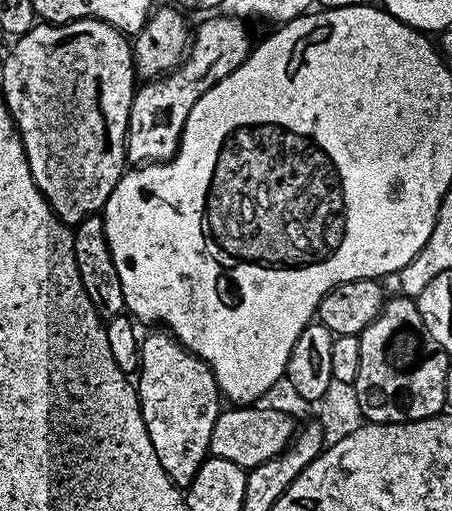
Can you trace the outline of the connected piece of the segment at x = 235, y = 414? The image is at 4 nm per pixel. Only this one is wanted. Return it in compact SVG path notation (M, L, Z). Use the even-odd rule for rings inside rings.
M229 406L217 416L215 430L211 430L211 442L209 443L209 451L212 455L227 458L227 462L235 462L240 468L248 470L271 458L280 456L284 452L285 447L291 443L295 436L292 418L277 408L257 407L261 406Z

